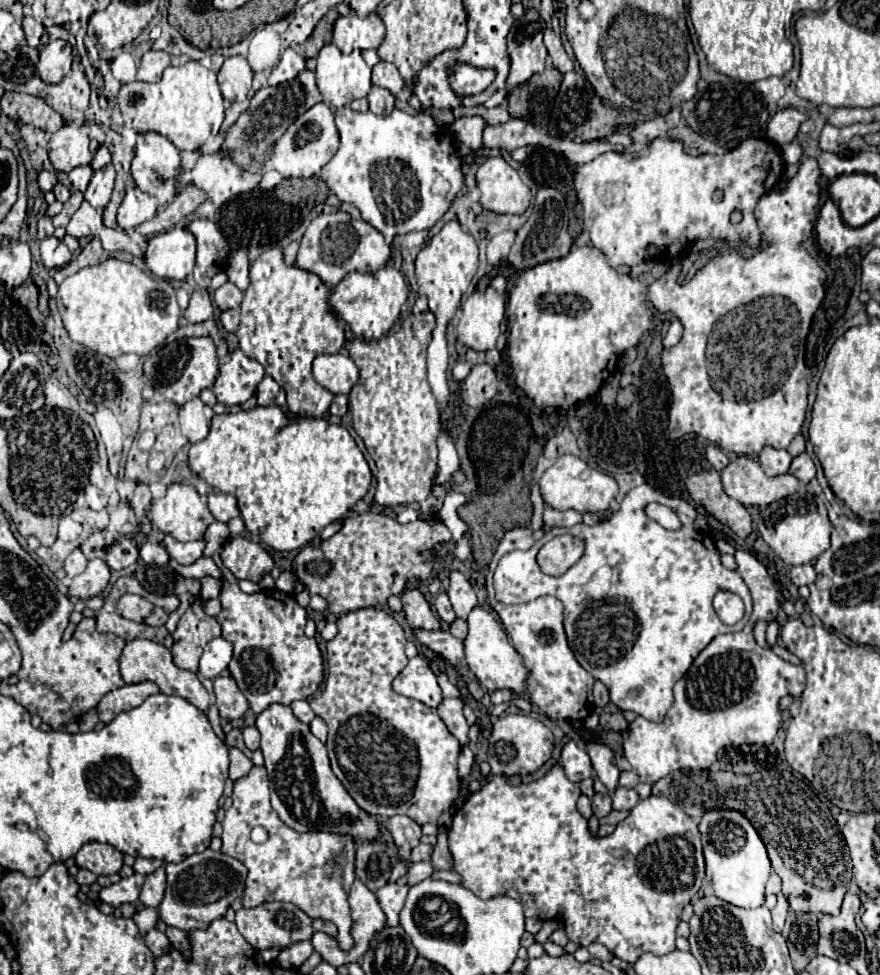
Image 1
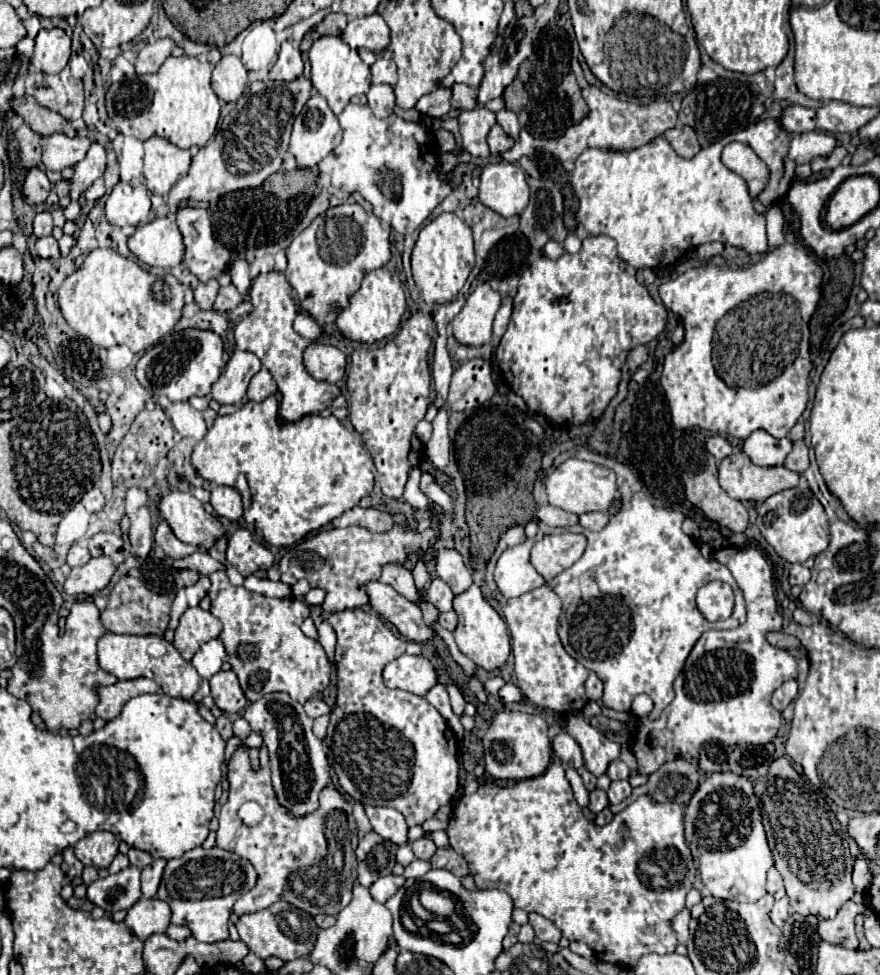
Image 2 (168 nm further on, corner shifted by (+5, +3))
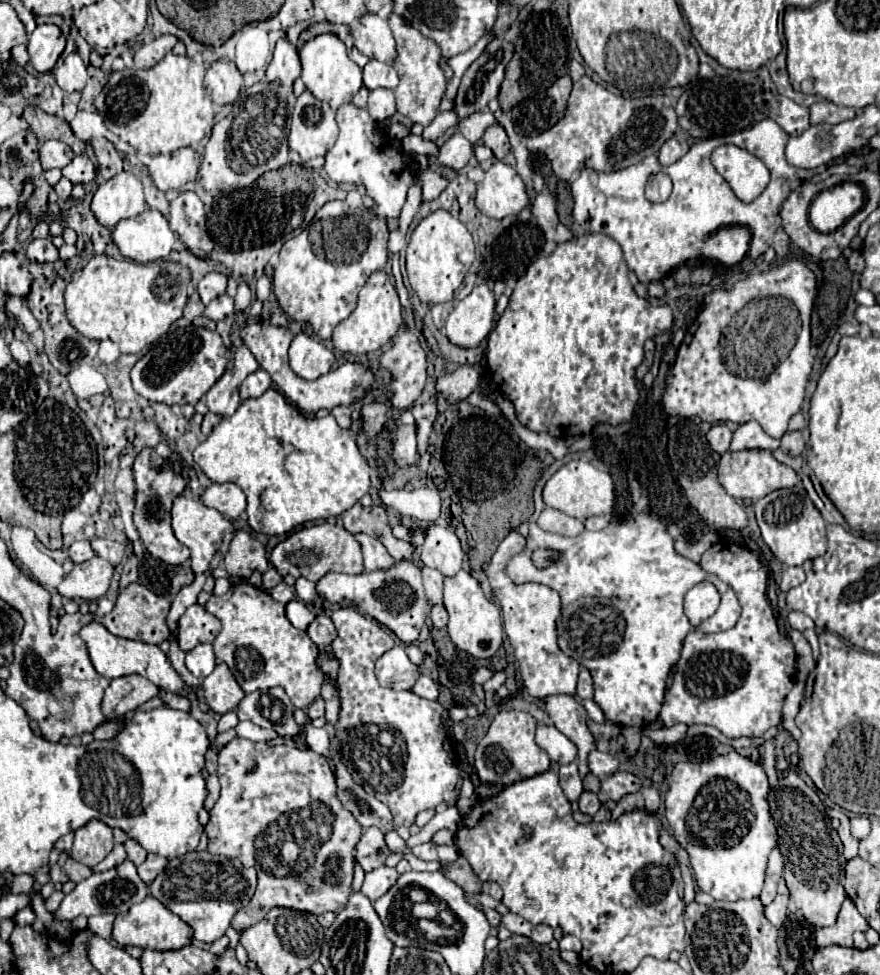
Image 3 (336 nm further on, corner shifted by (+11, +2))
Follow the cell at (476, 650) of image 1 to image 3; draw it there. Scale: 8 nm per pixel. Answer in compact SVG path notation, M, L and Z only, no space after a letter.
M460 570L456 576L444 578L444 606L450 616L448 634L458 648L470 652L474 658L490 658L496 654L504 640L500 608L484 596L478 580L470 572Z

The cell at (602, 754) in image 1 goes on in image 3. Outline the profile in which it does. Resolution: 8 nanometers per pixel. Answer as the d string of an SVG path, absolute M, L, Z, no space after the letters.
M566 694L546 696L544 706L546 706L546 712L548 712L552 724L576 744L578 768L580 768L580 776L584 778L588 774L586 756L590 754L590 750L596 748L594 738L590 736L590 730L586 726L588 714L586 714L584 706L578 700L574 700L574 696L566 696Z

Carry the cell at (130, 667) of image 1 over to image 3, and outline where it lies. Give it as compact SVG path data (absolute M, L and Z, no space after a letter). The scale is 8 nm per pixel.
M96 620L88 622L78 634L88 646L88 654L90 654L90 660L92 660L96 672L102 674L104 678L114 680L114 678L128 676L128 674L140 674L140 676L148 678L150 682L154 682L158 688L164 688L164 690L170 690L170 692L182 692L184 690L182 678L176 674L176 670L172 668L170 660L166 658L166 654L158 646L152 646L152 644L146 644L146 642L118 638L118 636L110 634Z

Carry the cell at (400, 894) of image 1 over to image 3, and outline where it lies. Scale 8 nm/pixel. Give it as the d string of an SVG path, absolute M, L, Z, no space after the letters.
M380 866L372 872L366 872L364 884L362 884L362 894L374 902L380 896L384 896L396 884L396 880L398 880L398 872L394 868Z

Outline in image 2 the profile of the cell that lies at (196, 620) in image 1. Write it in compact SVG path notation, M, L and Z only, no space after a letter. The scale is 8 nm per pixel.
M190 607L180 617L174 635L174 647L180 651L182 659L190 661L194 653L210 639L216 639L222 631L222 623L210 613L200 607Z

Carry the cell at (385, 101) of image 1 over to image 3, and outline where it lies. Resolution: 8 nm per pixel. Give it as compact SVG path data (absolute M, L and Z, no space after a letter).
M378 88L370 92L368 98L368 112L376 122L382 122L390 116L396 114L396 102L394 102L394 92L388 88Z

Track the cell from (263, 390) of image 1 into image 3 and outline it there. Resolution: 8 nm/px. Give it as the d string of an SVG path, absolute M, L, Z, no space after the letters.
M256 370L252 372L240 386L240 398L242 400L248 400L248 398L258 398L262 396L268 388L272 386L272 378L266 370Z

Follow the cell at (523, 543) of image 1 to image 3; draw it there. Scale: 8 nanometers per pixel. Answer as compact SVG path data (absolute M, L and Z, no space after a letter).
M516 530L510 532L498 546L496 554L492 556L486 576L490 580L490 586L494 590L494 596L498 598L502 606L502 622L504 630L508 634L508 640L514 648L514 656L520 662L520 674L524 680L524 686L528 694L536 700L544 700L550 696L550 692L558 694L576 694L576 680L578 680L578 670L580 664L566 656L560 646L558 646L558 632L556 632L556 620L560 616L560 596L556 590L536 584L536 582L524 582L524 584L514 584L506 570L506 564L510 558L518 552L522 552L526 546L526 538L518 534Z

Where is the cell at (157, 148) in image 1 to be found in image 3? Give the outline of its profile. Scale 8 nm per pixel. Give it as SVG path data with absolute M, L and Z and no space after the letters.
M182 148L170 156L154 156L148 170L158 190L168 192L196 180L198 166L200 162L196 160L196 152L192 148Z

